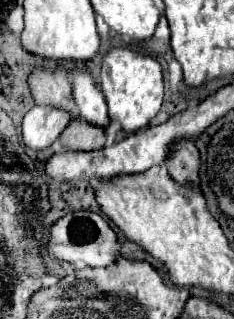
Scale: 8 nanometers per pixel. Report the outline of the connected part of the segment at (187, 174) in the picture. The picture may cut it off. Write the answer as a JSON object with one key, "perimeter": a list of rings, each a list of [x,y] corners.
{"perimeter":[[[180,139],[180,141],[174,143],[172,151],[174,151],[174,155],[172,155],[170,163],[166,165],[168,173],[170,173],[176,181],[180,181],[180,183],[192,181],[192,183],[198,185],[198,183],[200,183],[200,179],[198,179],[200,153],[198,153],[198,149],[194,147],[194,141],[190,141],[190,139]]]}

